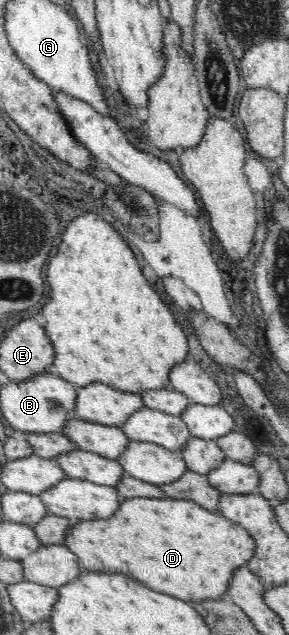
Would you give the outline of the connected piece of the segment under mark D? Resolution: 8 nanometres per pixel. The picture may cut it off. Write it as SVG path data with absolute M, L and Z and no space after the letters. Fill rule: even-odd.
M167 496L163 498L122 499L119 503L119 508L109 518L80 520L74 522L74 524L68 528L66 537L64 538L64 545L77 557L80 566L85 567L88 571L102 573L121 572L121 574L127 574L127 576L137 578L139 582L143 582L143 584L145 584L145 586L149 586L151 590L157 590L157 592L163 592L163 594L169 594L169 596L181 598L181 600L188 603L200 603L208 600L217 600L220 599L221 595L226 596L226 590L228 589L234 570L245 565L246 562L254 555L255 543L256 542L253 538L251 538L251 535L242 526L231 522L220 512L209 511L201 505L197 505L193 501L177 500Z

